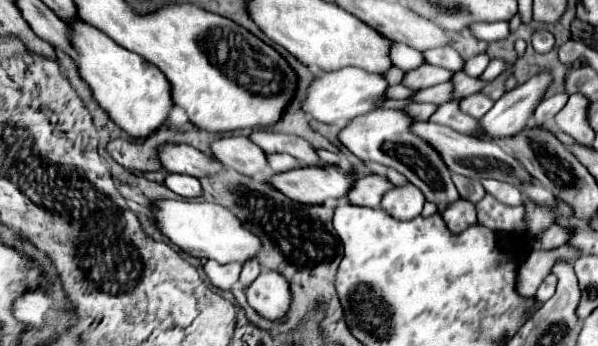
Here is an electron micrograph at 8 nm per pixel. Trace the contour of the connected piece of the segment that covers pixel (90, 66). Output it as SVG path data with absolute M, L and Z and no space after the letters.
M82 18L74 20L74 24L68 24L68 32L70 44L74 44L72 54L76 54L74 62L78 74L90 86L94 100L110 114L110 118L132 138L146 138L158 130L166 122L172 106L170 84L164 74L158 72L154 64L148 64L134 52L128 52Z

